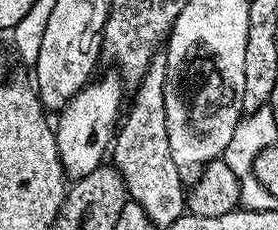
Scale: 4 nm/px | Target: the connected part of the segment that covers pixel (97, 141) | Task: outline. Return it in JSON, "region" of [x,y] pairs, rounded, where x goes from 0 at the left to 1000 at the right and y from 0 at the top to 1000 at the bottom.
{"region":[[[399,330],[374,335],[363,352],[335,348],[306,370],[302,387],[245,443],[245,461],[212,496],[216,530],[198,530],[194,543],[216,704],[237,726],[288,717],[291,757],[338,743],[349,717],[378,696],[424,574],[424,530],[439,509],[439,474],[432,483],[439,352],[428,330]]]}

